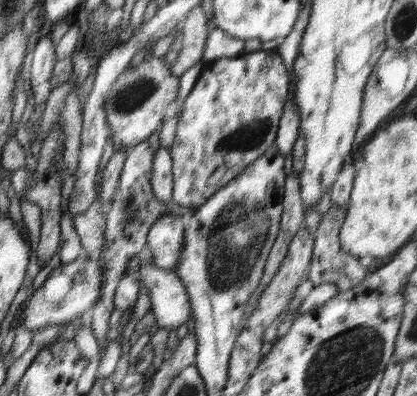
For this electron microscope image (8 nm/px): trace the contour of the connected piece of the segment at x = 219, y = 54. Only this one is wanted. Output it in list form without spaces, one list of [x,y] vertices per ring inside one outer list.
[[[219,28],[210,29],[203,47],[202,61],[212,63],[216,60],[228,59],[245,52],[242,39],[233,37],[230,33]]]

